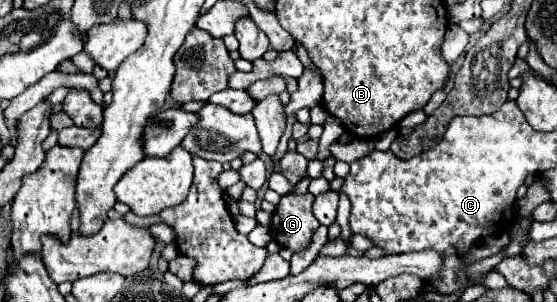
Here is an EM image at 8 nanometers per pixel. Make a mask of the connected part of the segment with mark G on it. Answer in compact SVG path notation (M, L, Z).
M284 195L272 213L272 237L278 245L290 249L292 253L308 249L314 231L320 227L312 213L314 195Z

